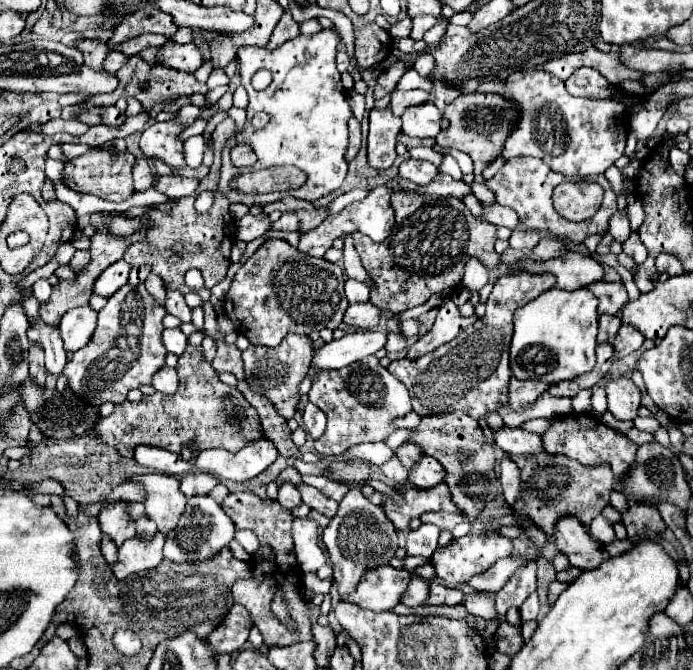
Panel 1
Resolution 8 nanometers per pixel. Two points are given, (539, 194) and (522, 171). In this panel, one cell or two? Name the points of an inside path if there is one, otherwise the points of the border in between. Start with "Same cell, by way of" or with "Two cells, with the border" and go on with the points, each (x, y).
Same cell, by way of (535, 180)

